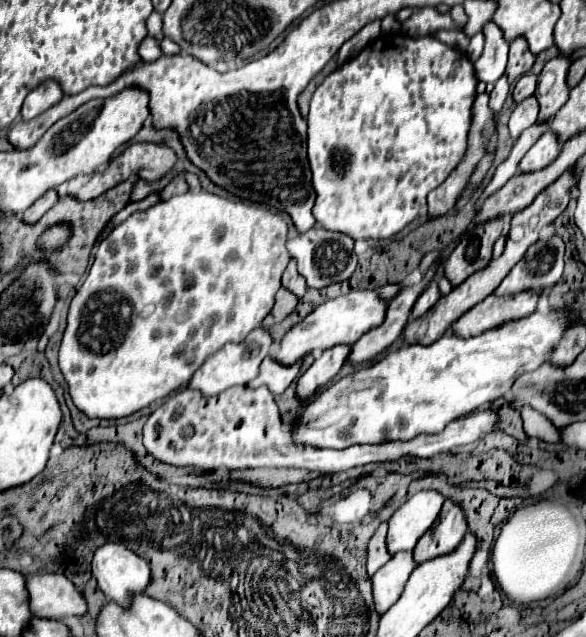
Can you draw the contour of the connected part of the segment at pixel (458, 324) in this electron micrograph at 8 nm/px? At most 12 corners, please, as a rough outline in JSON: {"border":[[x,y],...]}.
{"border":[[488,296],[452,324],[460,338],[524,318],[538,296]]}

